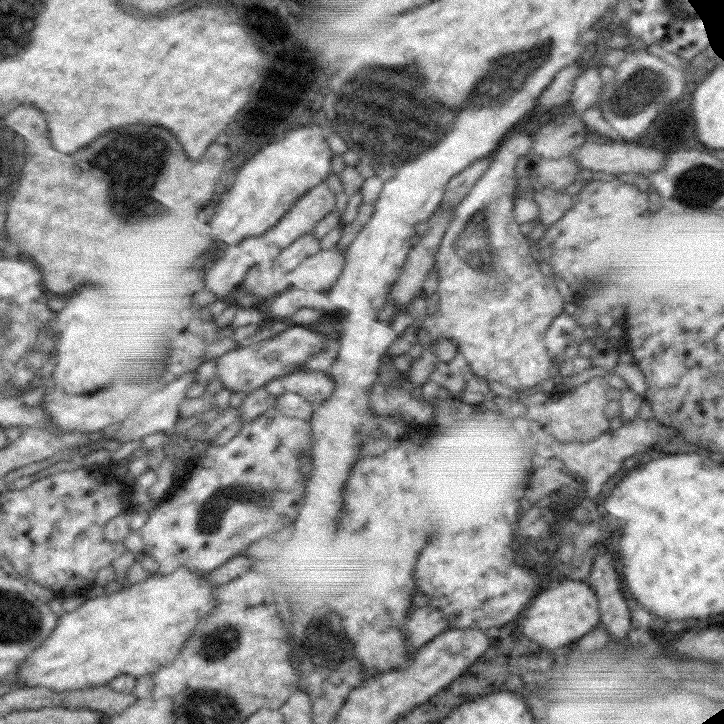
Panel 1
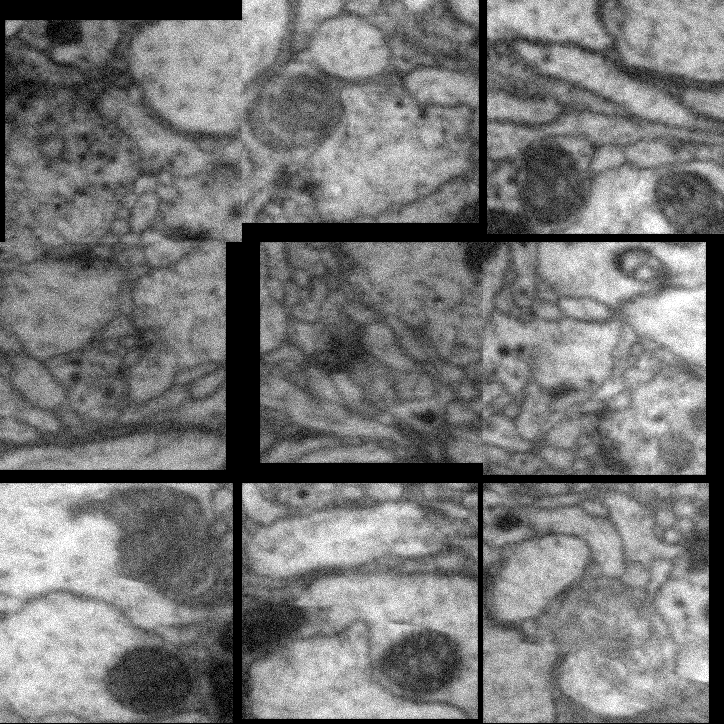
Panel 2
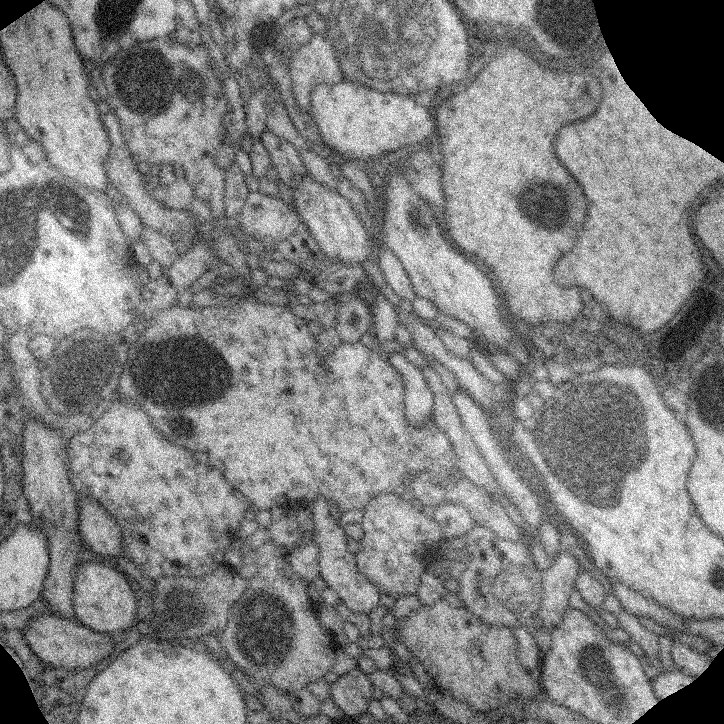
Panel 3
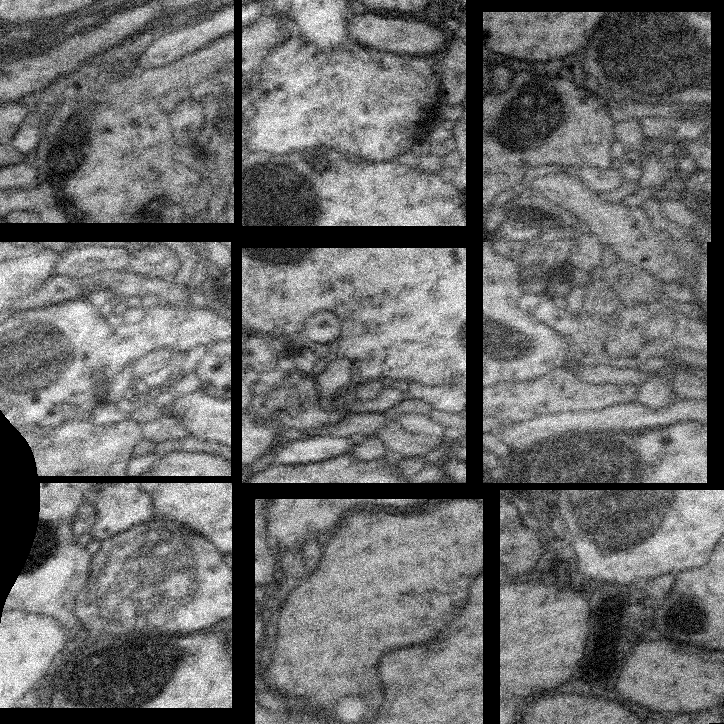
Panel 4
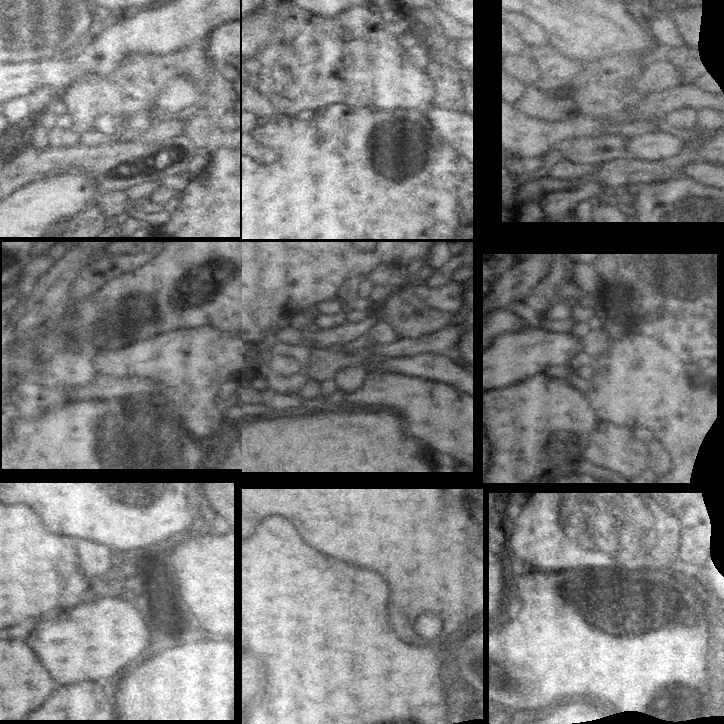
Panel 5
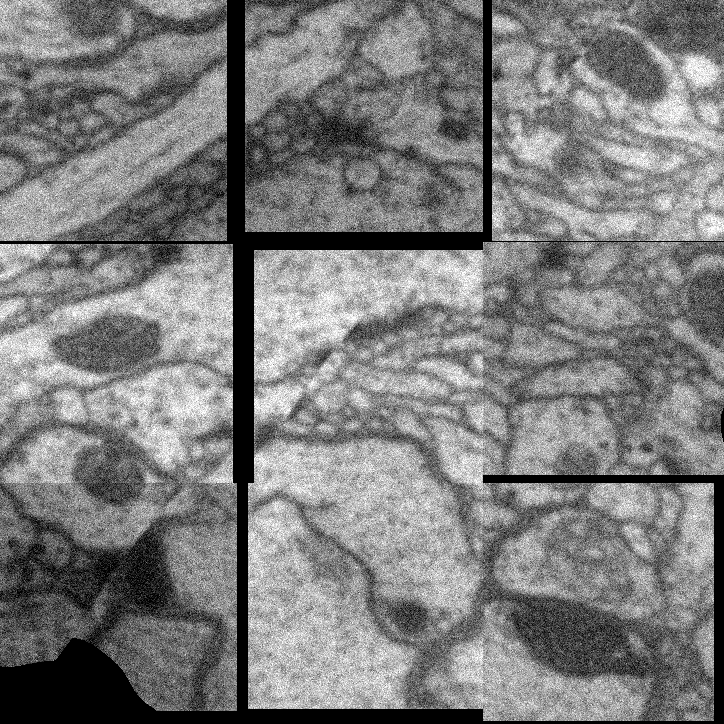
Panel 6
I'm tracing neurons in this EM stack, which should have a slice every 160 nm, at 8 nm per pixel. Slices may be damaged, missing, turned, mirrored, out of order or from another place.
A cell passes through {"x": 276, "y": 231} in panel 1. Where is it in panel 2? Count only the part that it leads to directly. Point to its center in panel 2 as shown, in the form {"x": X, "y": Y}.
{"x": 286, "y": 450}

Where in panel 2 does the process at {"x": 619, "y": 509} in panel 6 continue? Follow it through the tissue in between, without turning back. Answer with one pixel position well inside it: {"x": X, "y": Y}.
{"x": 499, "y": 528}

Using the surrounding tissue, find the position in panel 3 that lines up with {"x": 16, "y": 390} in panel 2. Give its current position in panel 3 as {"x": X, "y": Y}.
{"x": 568, "y": 638}

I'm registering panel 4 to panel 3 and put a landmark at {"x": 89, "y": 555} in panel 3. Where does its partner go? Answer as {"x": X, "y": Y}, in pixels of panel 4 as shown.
{"x": 361, "y": 4}

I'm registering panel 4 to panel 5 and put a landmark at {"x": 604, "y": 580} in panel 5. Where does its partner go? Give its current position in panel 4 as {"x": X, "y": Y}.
{"x": 151, "y": 650}

